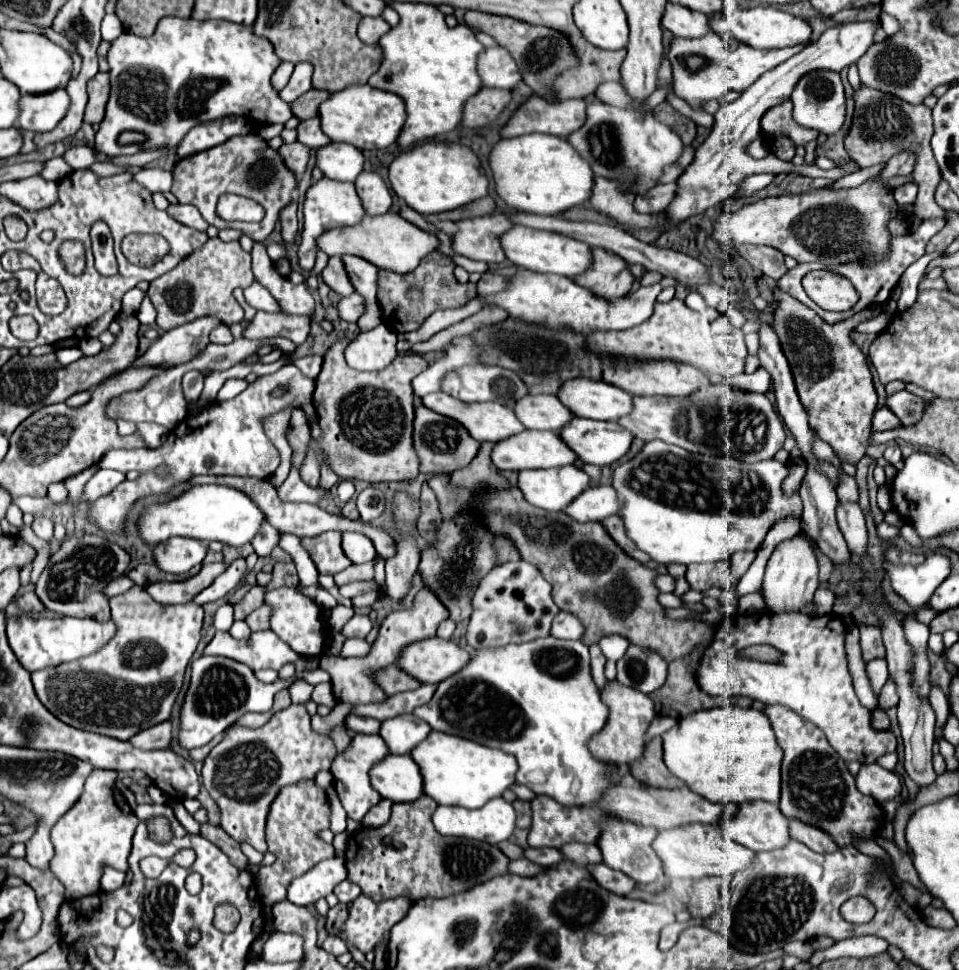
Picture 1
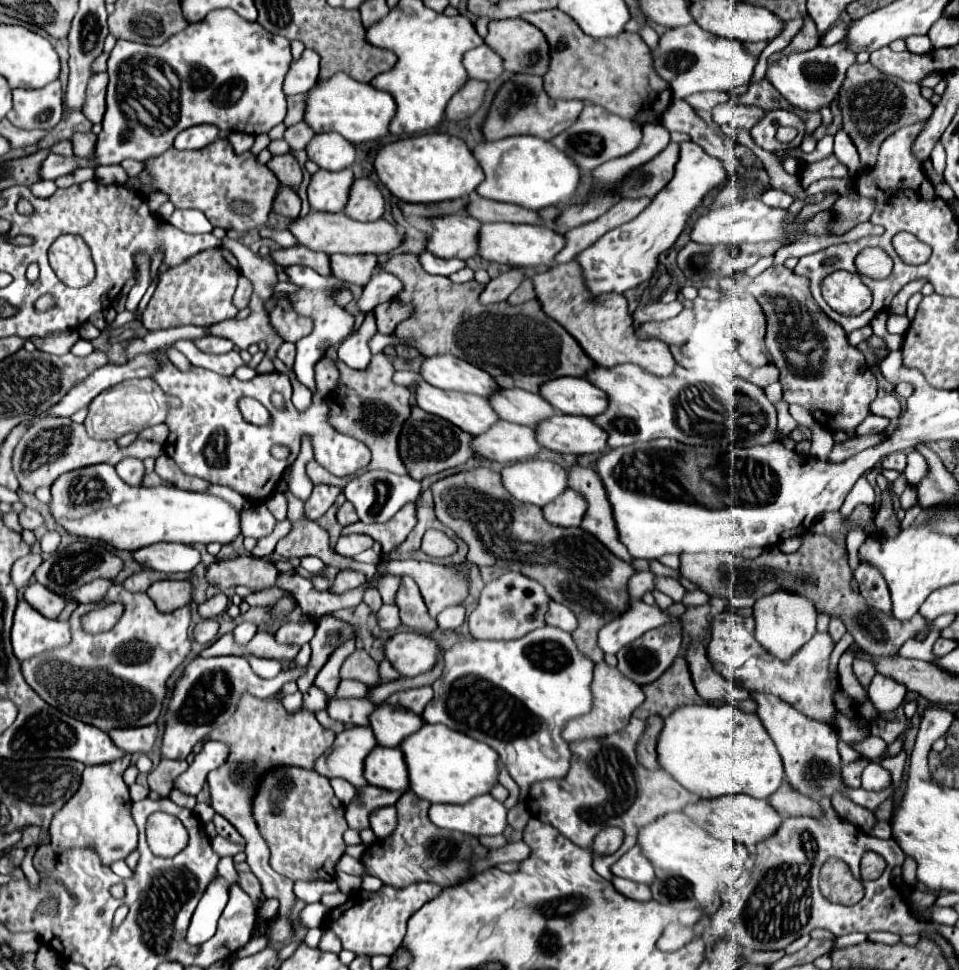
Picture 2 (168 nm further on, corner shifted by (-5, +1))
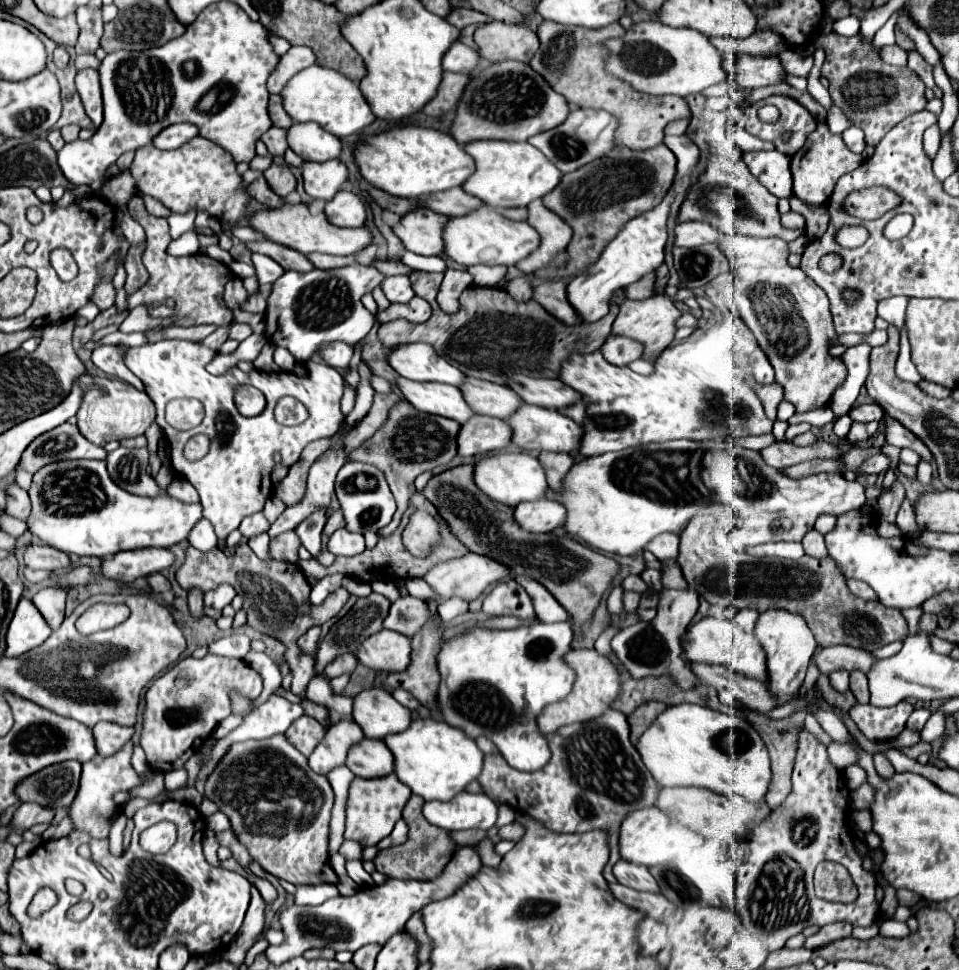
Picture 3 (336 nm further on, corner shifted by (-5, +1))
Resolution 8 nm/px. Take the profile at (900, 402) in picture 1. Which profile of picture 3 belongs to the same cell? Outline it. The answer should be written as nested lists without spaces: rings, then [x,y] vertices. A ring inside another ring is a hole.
[[[872,402],[872,404],[854,406],[854,408],[848,412],[848,416],[850,416],[852,420],[856,420],[856,422],[870,422],[870,420],[882,420],[884,410],[882,410],[882,406],[878,406],[876,402]]]

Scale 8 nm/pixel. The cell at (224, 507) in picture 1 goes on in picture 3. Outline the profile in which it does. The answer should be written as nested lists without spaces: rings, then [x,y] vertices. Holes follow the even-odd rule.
[[[102,460],[44,466],[34,474],[28,494],[32,500],[28,530],[42,542],[78,556],[106,558],[122,550],[146,546],[168,548],[188,540],[192,528],[204,518],[202,504],[186,504],[168,494],[148,498],[122,490],[108,476],[106,462]]]

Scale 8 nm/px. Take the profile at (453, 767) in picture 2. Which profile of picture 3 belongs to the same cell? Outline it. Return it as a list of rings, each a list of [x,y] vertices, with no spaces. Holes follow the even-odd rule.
[[[436,718],[414,720],[408,730],[402,734],[390,734],[384,742],[394,754],[394,774],[398,780],[424,800],[452,800],[464,792],[470,782],[478,780],[484,766],[484,752],[478,748],[476,740]]]

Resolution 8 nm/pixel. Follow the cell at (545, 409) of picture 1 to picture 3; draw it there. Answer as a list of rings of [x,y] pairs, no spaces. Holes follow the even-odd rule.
[[[466,378],[466,386],[460,386],[460,390],[462,394],[466,394],[466,402],[470,402],[470,408],[476,414],[506,420],[520,406],[524,406],[524,400],[512,388],[500,386],[494,382]]]

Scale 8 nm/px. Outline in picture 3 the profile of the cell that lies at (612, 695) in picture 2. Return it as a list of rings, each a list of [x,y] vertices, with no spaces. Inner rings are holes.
[[[588,648],[572,650],[566,656],[566,662],[576,672],[574,690],[572,690],[572,694],[568,694],[556,706],[546,706],[546,714],[542,714],[542,718],[538,718],[538,724],[542,726],[544,734],[554,734],[562,726],[576,724],[576,722],[588,722],[588,720],[594,720],[594,718],[602,716],[612,706],[612,702],[618,700],[618,696],[620,696],[620,688],[622,688],[620,670],[606,656],[600,656],[594,648],[590,648],[590,650]]]

